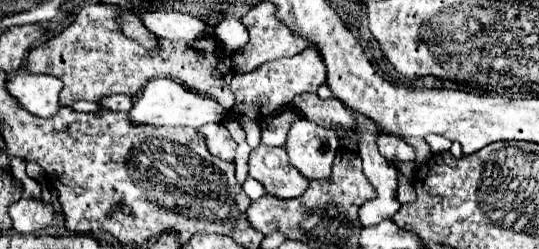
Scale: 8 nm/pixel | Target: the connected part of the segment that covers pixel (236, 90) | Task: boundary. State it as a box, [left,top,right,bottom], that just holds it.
[230,47,326,122]

